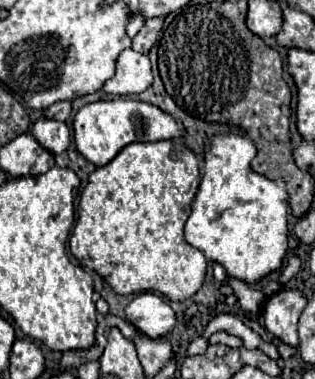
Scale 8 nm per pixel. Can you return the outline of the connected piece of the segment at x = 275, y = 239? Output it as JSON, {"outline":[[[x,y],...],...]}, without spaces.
{"outline":[[[219,134],[213,136],[209,142],[209,148],[205,152],[205,172],[197,190],[197,196],[191,206],[191,216],[185,224],[185,240],[199,248],[207,260],[219,262],[229,278],[237,278],[241,282],[253,284],[265,278],[267,274],[275,272],[287,254],[287,238],[289,238],[289,228],[287,228],[287,190],[283,178],[269,180],[261,174],[251,170],[251,160],[257,154],[257,148],[253,140],[245,134]]]}

